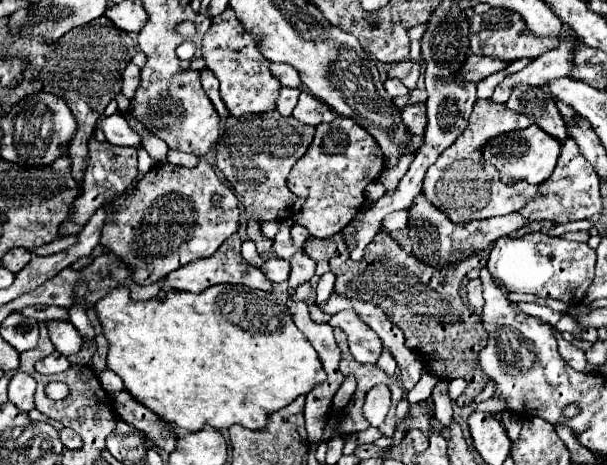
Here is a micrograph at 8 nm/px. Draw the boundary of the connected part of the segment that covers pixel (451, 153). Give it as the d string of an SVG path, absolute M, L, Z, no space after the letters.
M477 99L473 105L469 125L463 131L463 135L451 147L447 147L439 155L439 159L427 169L427 175L423 181L425 197L437 209L441 209L453 223L481 221L481 219L489 219L495 215L507 215L507 213L523 209L523 205L527 205L527 201L531 201L539 195L539 191L537 191L539 187L529 185L527 181L519 181L513 185L501 183L495 167L491 163L483 161L481 149L489 139L497 137L499 133L525 129L529 125L531 125L529 117L523 117L491 99Z

